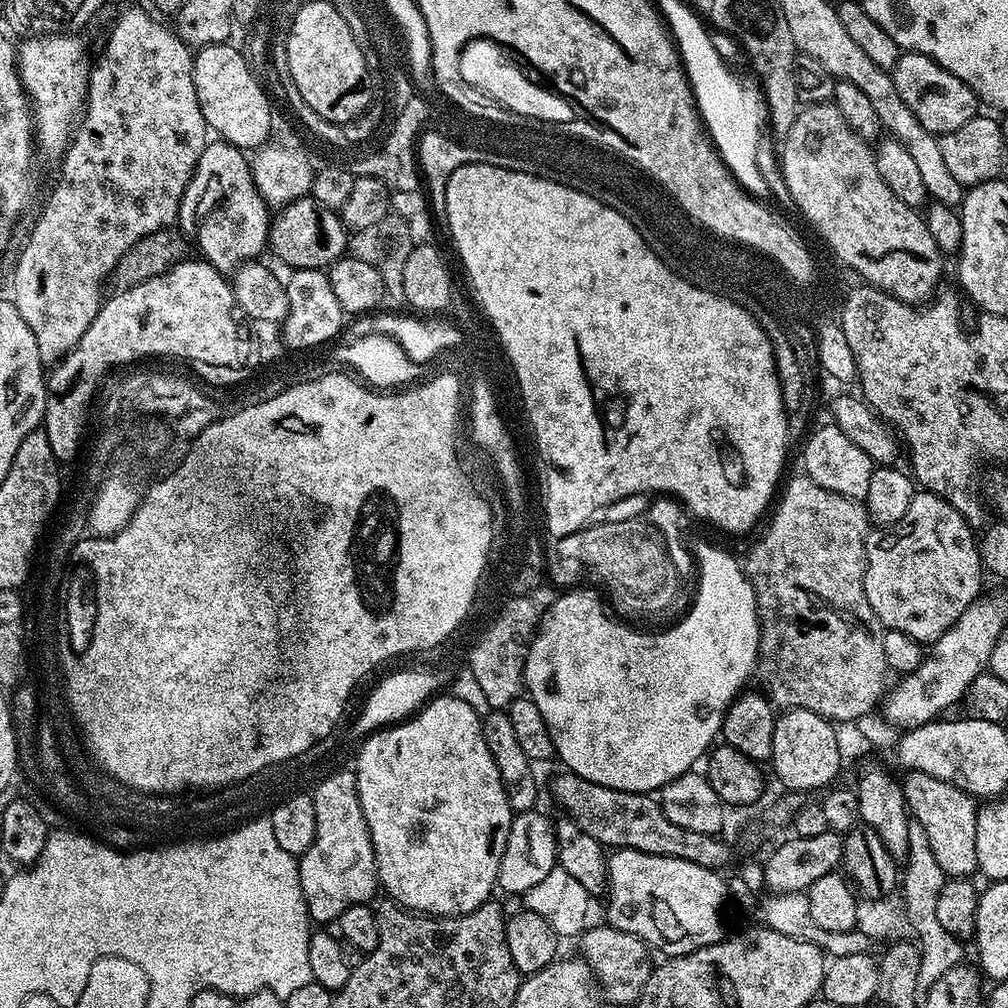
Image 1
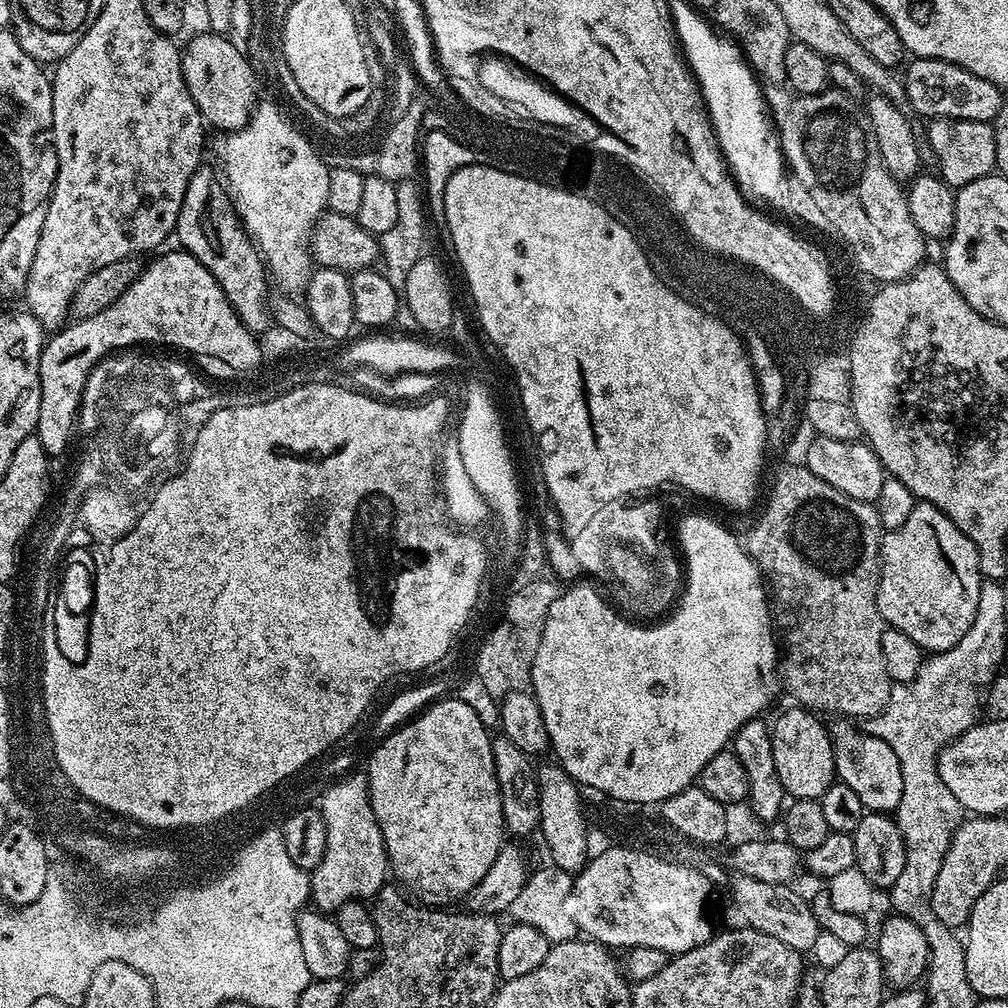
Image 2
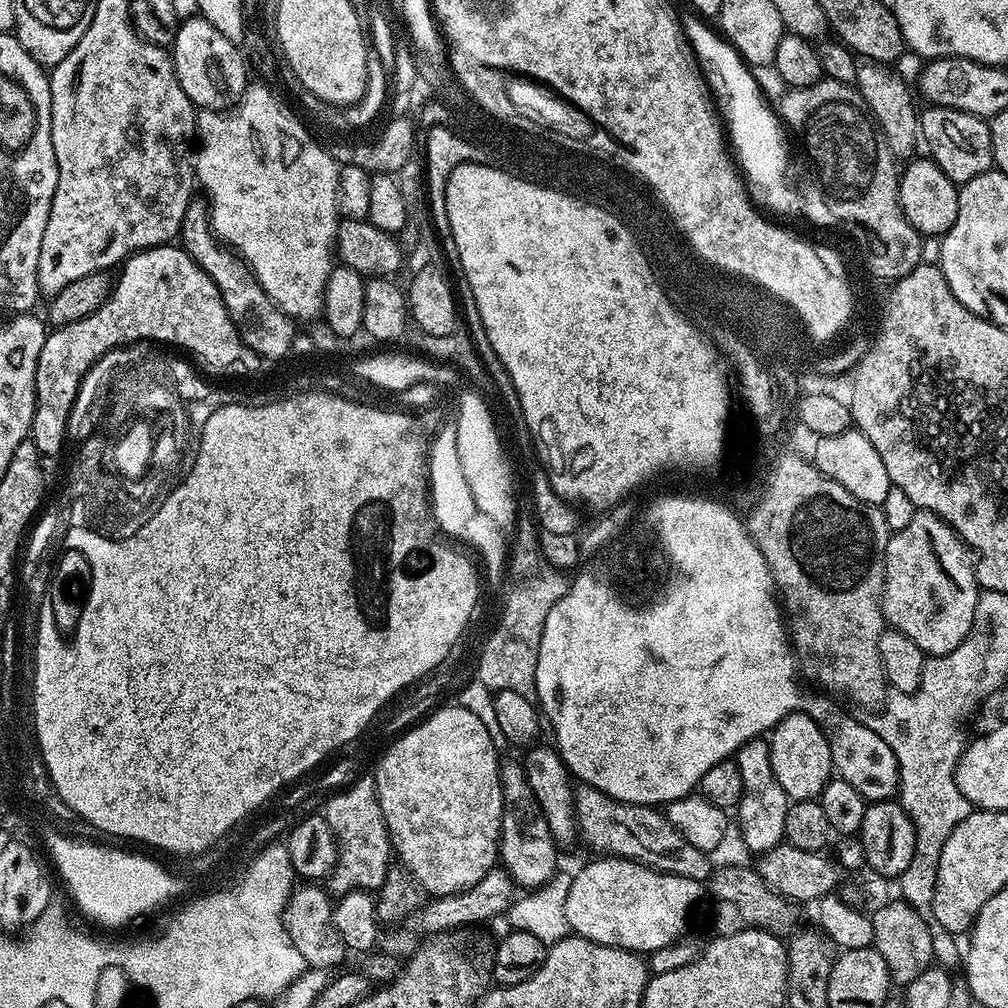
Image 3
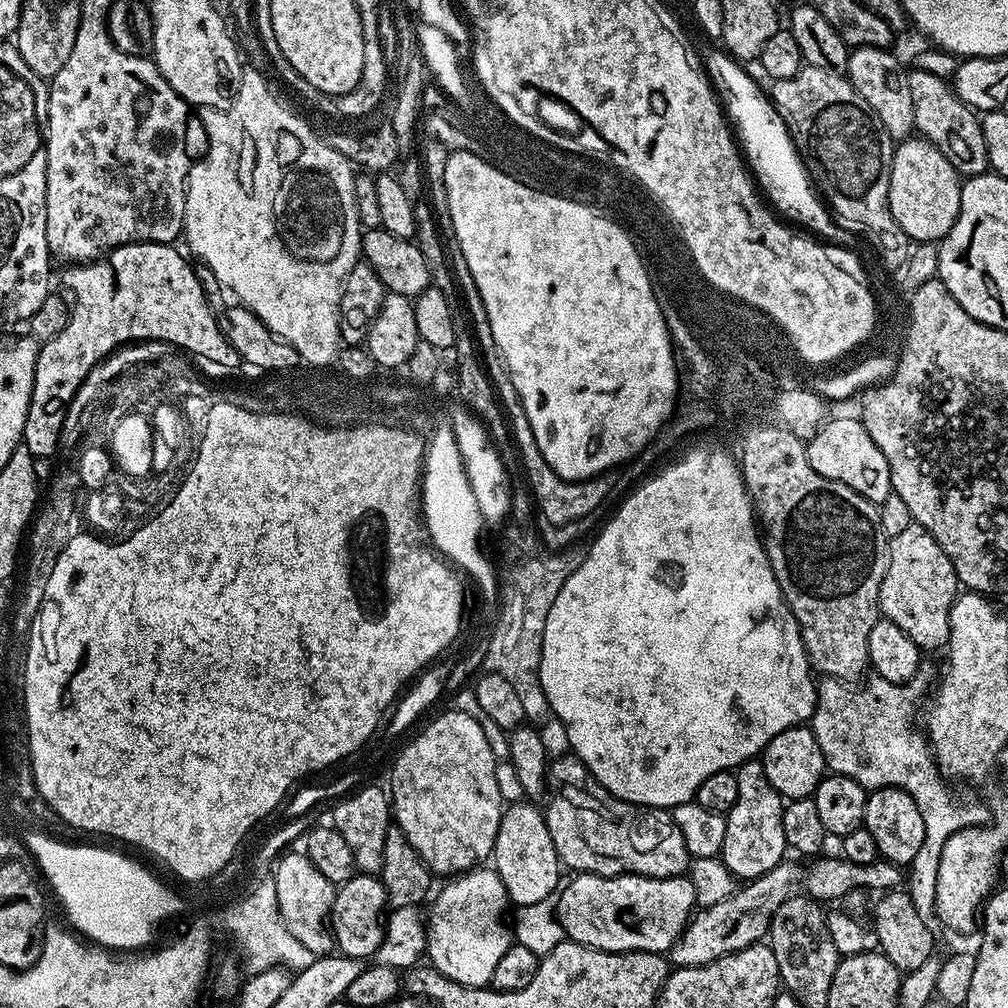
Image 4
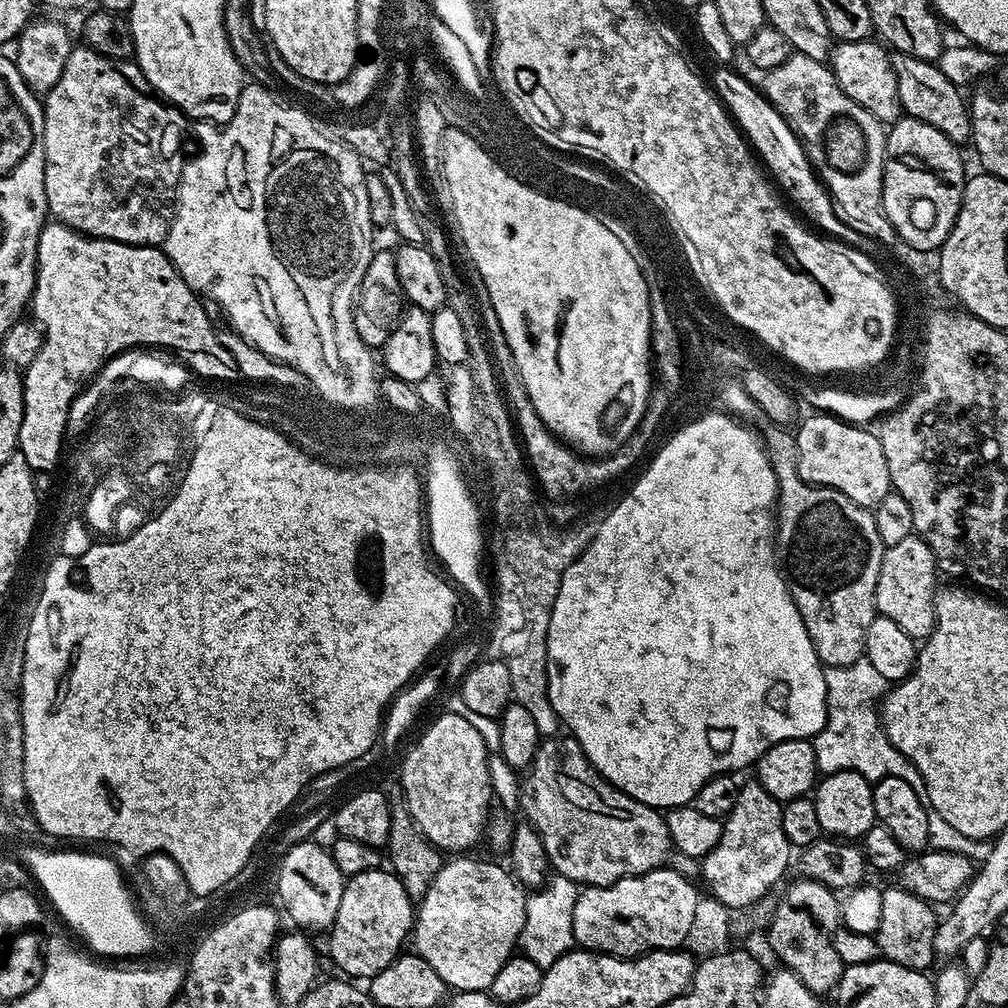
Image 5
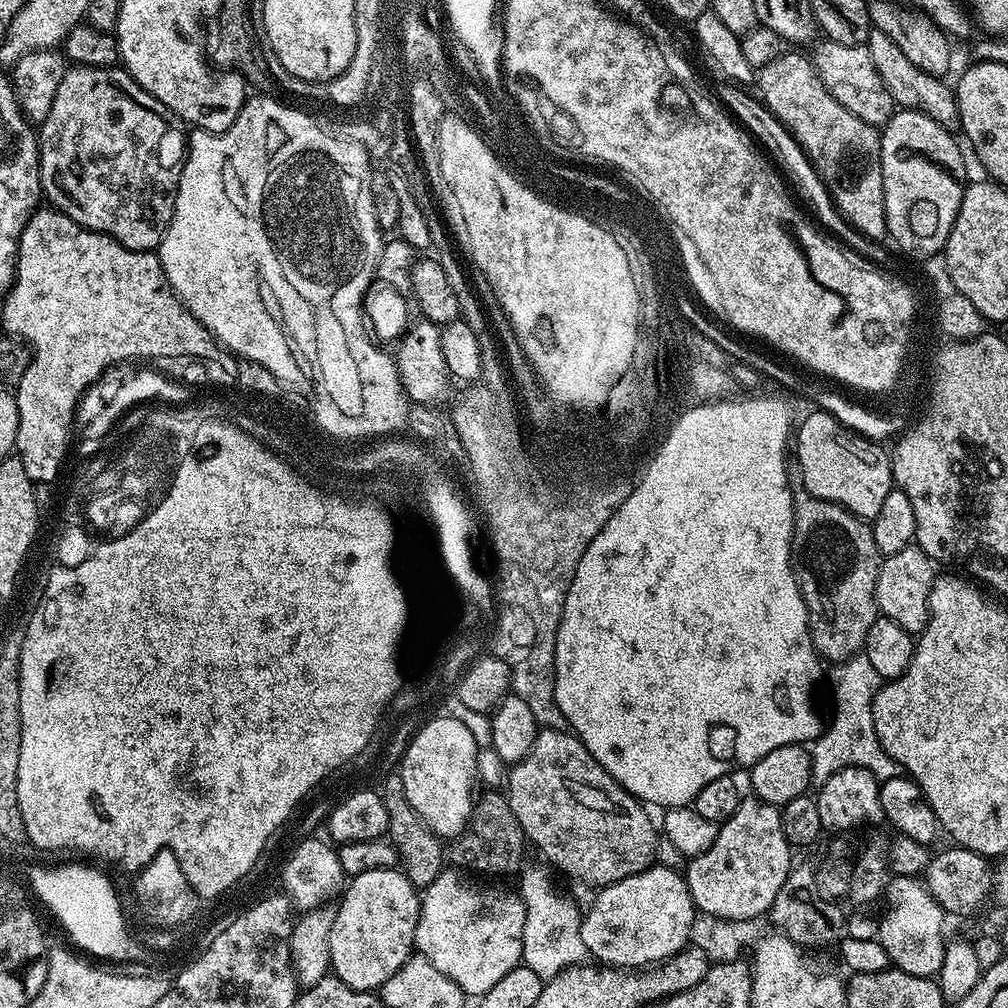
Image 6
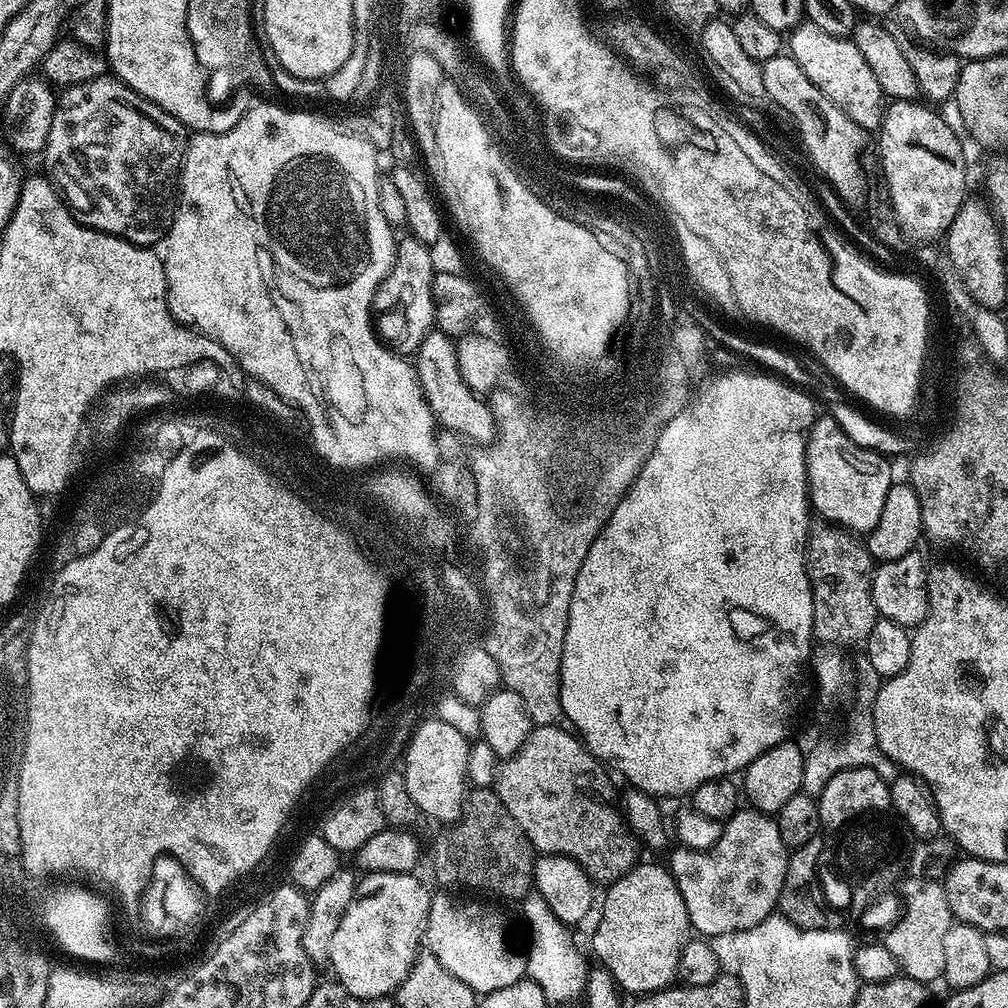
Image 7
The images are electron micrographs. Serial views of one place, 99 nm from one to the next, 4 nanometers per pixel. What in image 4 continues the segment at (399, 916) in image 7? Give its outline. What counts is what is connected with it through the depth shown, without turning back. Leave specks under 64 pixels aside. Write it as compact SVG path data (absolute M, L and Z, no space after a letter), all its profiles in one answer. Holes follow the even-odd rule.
M357 874L339 885L336 888L336 897L332 903L330 917L330 931L339 955L363 961L375 957L384 937L388 907L388 891L384 889L383 879L375 875Z

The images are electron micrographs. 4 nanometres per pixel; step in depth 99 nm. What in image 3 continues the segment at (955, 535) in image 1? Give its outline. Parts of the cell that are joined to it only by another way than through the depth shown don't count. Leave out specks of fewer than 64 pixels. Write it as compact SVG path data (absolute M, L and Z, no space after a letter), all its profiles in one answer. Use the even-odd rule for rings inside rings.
M917 510L903 530L889 535L880 608L885 621L928 656L950 654L973 635L980 594L970 549L945 520Z

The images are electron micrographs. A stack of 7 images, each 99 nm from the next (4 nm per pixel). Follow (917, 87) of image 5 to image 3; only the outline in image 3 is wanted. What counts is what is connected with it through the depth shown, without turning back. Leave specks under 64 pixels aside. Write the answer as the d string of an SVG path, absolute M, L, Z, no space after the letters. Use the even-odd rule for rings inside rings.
M937 104L919 109L920 136L928 143L927 155L959 186L978 178L978 174L991 172L994 168L992 158L992 130L987 119L966 114L962 110L943 108Z

